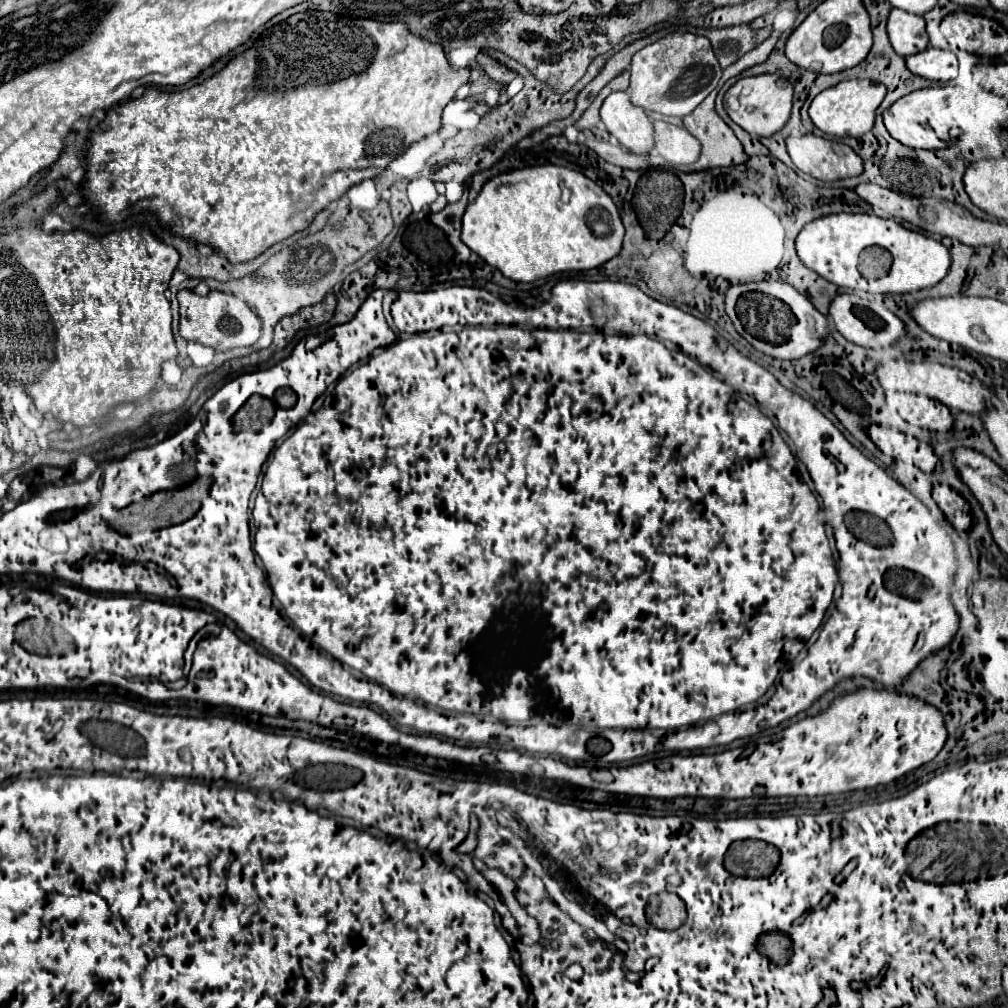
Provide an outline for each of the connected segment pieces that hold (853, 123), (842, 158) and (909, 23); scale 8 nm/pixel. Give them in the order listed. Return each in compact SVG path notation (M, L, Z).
M854 79L854 81L842 81L830 89L824 89L818 93L810 105L810 119L814 125L832 137L862 137L868 133L874 125L876 109L880 107L882 99L886 97L886 89L880 83L868 81L868 79Z
M792 135L786 139L786 147L792 163L820 181L836 181L862 173L862 159L846 143L818 135Z
M892 9L888 15L888 39L900 57L920 53L928 47L928 35L924 29L924 19L902 9Z

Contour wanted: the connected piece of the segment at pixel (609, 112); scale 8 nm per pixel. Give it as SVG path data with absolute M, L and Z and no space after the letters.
M616 91L600 109L606 129L632 153L648 153L654 147L654 127L644 109L630 101L630 93Z

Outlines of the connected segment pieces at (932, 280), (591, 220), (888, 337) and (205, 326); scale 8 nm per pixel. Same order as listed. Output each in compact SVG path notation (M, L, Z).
M838 213L810 221L796 237L796 251L808 269L830 283L870 293L902 295L934 287L952 265L950 251L940 241L906 229L894 219L860 213Z
M536 165L506 171L486 181L478 197L466 207L460 237L488 265L500 269L504 277L530 283L552 273L594 269L610 261L622 249L624 225L610 195L584 173L556 165Z
M854 291L840 293L830 303L830 317L834 321L836 331L844 339L864 347L888 347L898 337L904 335L904 323L890 309L886 309L882 297L876 297L876 295L872 297L872 295L854 293Z
M178 291L180 301L180 335L186 341L202 343L212 349L234 349L234 347L248 347L260 339L260 321L252 313L252 309L238 297L222 291L210 291L208 295L200 297L194 291Z

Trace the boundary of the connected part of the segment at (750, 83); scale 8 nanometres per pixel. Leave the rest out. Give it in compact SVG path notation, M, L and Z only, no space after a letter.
M756 75L736 81L724 96L724 107L730 119L754 137L770 137L780 131L792 109L792 83L778 75Z

